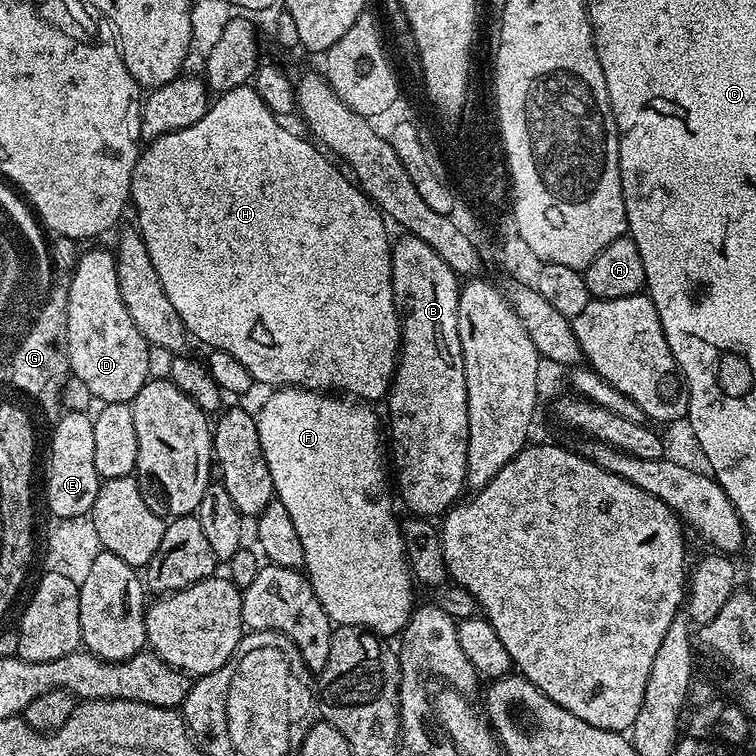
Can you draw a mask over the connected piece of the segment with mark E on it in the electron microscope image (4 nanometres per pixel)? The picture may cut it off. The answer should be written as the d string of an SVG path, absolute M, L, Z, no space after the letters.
M65 411L56 422L47 448L52 459L52 475L46 480L48 508L56 518L87 516L102 483L98 470L94 470L94 426L86 412Z

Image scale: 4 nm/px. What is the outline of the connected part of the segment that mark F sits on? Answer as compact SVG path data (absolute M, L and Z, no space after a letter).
M280 386L273 392L276 393L261 406L256 416L258 442L262 442L262 454L266 454L266 466L270 470L270 478L274 482L276 491L275 499L280 500L282 506L286 506L290 519L294 521L294 530L298 530L298 539L301 540L304 551L303 571L312 584L314 594L335 625L358 625L359 628L367 628L386 638L403 633L414 611L414 603L412 604L414 579L405 552L404 535L401 532L402 524L399 519L396 521L396 512L392 509L394 492L393 489L392 492L388 489L388 472L384 469L384 440L380 437L380 420L372 409L375 407L344 394L325 394L323 391L310 388Z

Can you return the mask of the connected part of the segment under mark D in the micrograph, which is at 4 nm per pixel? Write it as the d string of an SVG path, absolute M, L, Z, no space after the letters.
M92 248L89 252L81 251L79 253L76 269L72 271L72 281L66 290L66 299L68 301L68 317L66 318L66 330L68 331L67 348L71 375L80 378L87 389L90 390L90 394L104 400L106 404L127 404L131 402L138 394L138 390L142 390L142 386L148 383L150 379L148 374L148 349L150 345L147 340L142 338L138 326L134 326L134 318L130 318L130 314L126 310L126 302L122 302L122 290L118 290L116 257L109 249L107 252L104 248Z

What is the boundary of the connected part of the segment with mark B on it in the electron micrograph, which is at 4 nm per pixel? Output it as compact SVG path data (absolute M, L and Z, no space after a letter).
M411 234L401 235L401 240L398 239L392 245L392 289L394 290L394 302L396 303L396 310L400 313L400 359L396 361L396 373L392 376L392 386L388 389L386 397L386 405L388 404L388 412L392 415L392 436L396 439L396 460L400 463L400 492L398 488L398 496L404 499L404 504L409 508L409 513L415 514L417 517L425 518L440 518L449 508L453 507L461 499L462 493L465 491L465 480L467 478L467 442L468 442L468 412L467 412L467 390L466 390L466 374L463 370L463 350L462 342L459 341L458 336L458 308L459 308L459 296L461 292L461 281L456 275L456 271L446 262L442 262L442 258L438 258L437 252L432 247L426 246L426 242L422 242L422 238Z

